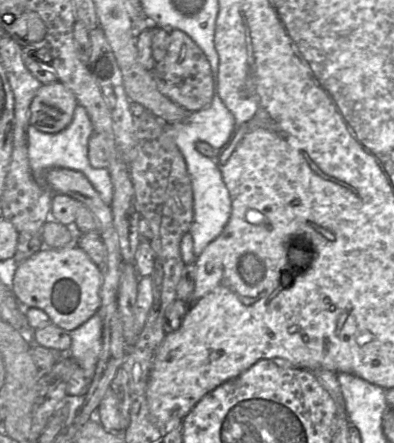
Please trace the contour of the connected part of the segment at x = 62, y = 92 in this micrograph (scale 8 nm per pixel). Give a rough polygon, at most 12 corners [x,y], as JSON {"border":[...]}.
{"border":[[59,80],[42,84],[30,125],[57,133],[72,121],[74,93]]}

